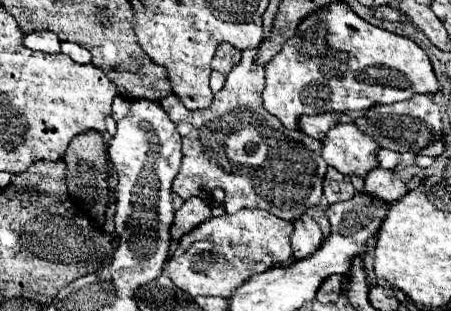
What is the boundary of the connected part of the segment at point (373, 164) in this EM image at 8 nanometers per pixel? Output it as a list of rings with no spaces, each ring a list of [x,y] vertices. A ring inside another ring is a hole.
[[[337,124],[323,140],[325,162],[345,176],[365,176],[379,166],[377,140],[363,134],[355,124]]]

